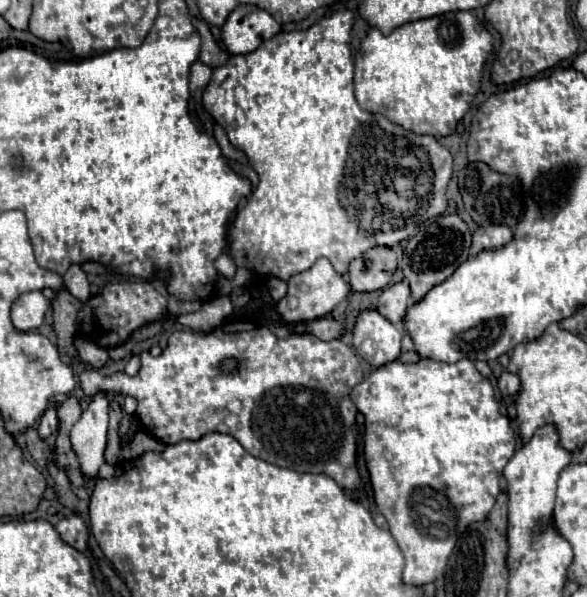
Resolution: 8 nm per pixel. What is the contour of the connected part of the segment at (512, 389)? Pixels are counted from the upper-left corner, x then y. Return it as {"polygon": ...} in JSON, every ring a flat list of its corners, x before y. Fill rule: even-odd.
{"polygon":[[503,371,501,377,497,379,497,387,501,391,503,397,509,397,509,395,515,395,519,391,519,377,517,375,511,375,509,371]]}

